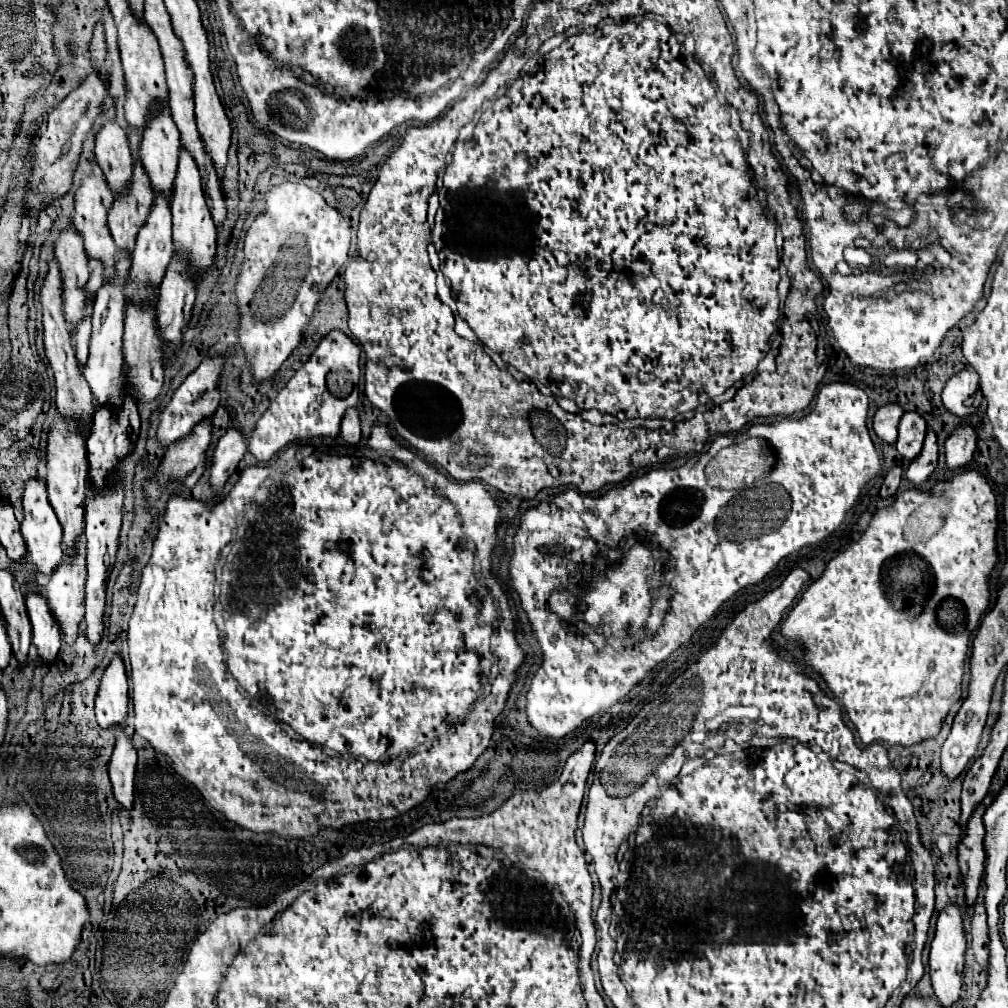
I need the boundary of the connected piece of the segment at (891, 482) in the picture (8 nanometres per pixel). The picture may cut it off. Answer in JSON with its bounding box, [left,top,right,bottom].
[880,468,902,498]

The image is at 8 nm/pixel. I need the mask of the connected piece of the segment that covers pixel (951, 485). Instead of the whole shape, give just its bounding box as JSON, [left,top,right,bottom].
[782,472,998,746]

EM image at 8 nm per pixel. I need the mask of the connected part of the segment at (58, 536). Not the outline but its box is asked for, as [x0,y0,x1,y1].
[20,476,64,574]

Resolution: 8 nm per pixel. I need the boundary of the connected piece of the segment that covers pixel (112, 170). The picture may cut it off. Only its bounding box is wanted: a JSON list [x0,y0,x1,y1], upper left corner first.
[96,120,132,192]

